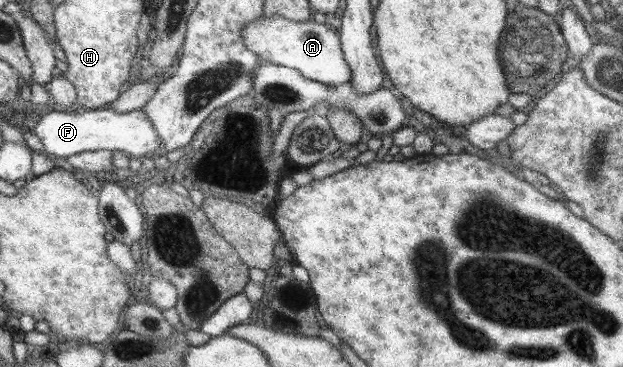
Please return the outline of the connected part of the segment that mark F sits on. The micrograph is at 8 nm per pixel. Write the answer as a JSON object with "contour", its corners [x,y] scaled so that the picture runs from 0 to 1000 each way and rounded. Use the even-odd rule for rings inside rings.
{"contour":[[[175,294],[117,305],[83,300],[64,319],[55,360],[63,368],[72,411],[95,431],[156,409],[191,411],[205,428],[223,431],[250,420],[262,398],[249,346],[226,297],[202,308]]]}

